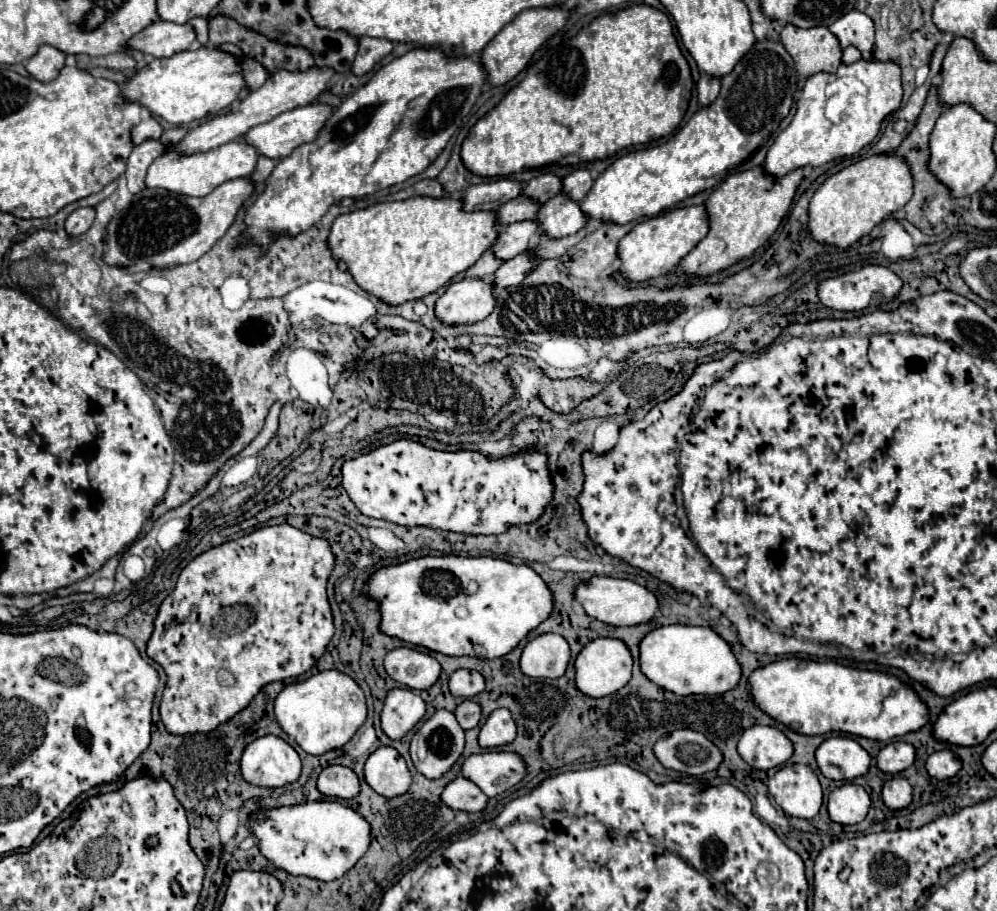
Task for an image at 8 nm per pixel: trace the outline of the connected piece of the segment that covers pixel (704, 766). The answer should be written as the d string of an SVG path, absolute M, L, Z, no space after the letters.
M680 729L658 739L654 753L664 767L688 775L704 775L724 761L720 749L702 733L692 729Z

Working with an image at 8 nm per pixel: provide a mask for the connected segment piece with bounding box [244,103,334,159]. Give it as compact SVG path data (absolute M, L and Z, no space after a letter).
M304 105L304 107L298 107L298 109L292 109L292 111L286 111L254 129L250 129L246 135L244 135L244 143L252 145L260 155L268 157L268 159L282 159L286 155L290 155L300 143L308 143L312 139L316 139L320 127L324 127L326 119L334 113L332 107L328 105Z

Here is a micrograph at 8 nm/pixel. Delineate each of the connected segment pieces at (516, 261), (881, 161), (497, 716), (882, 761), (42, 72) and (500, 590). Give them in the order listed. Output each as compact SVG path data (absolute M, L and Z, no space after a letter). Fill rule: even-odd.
M530 251L510 259L510 261L504 261L498 271L494 273L494 279L492 279L492 285L494 289L502 289L502 287L512 287L512 285L520 285L524 281L524 277L536 267L536 259L532 259Z
M874 155L828 177L814 193L808 207L808 229L812 241L848 249L868 235L886 217L900 211L912 197L912 175L898 155Z
M496 709L480 729L480 747L508 745L516 739L516 723L508 709Z
M896 741L896 743L890 743L884 749L880 749L880 753L876 757L876 765L884 773L900 773L914 763L914 755L916 755L916 751L910 743Z
M42 45L34 57L28 59L26 69L38 81L52 81L58 77L60 69L64 67L64 53L52 45Z
M442 555L442 557L420 557L420 559L412 559L412 561L406 561L406 563L400 563L400 565L392 565L392 567L384 567L384 569L378 569L370 581L368 581L368 595L376 601L380 601L380 611L382 611L382 633L390 635L390 637L398 637L406 643L412 643L412 645L420 645L420 647L426 647L430 651L438 651L438 653L444 653L444 655L456 655L456 657L462 657L462 655L470 655L470 657L480 657L480 659L496 659L496 657L504 657L508 655L530 631L534 631L544 619L548 619L548 615L552 613L552 591L548 591L548 585L544 583L544 579L528 565L514 565L510 561L504 561L504 559L496 559L496 557L456 557L456 555ZM470 581L476 581L478 583L478 591L472 593L472 595L466 595L466 585Z

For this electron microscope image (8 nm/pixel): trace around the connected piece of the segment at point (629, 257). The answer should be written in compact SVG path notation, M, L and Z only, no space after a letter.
M702 205L672 209L658 217L650 217L634 225L634 229L620 239L618 243L620 273L630 283L644 283L648 279L668 275L696 247L696 243L700 243L706 237L706 233L708 233L708 215Z

